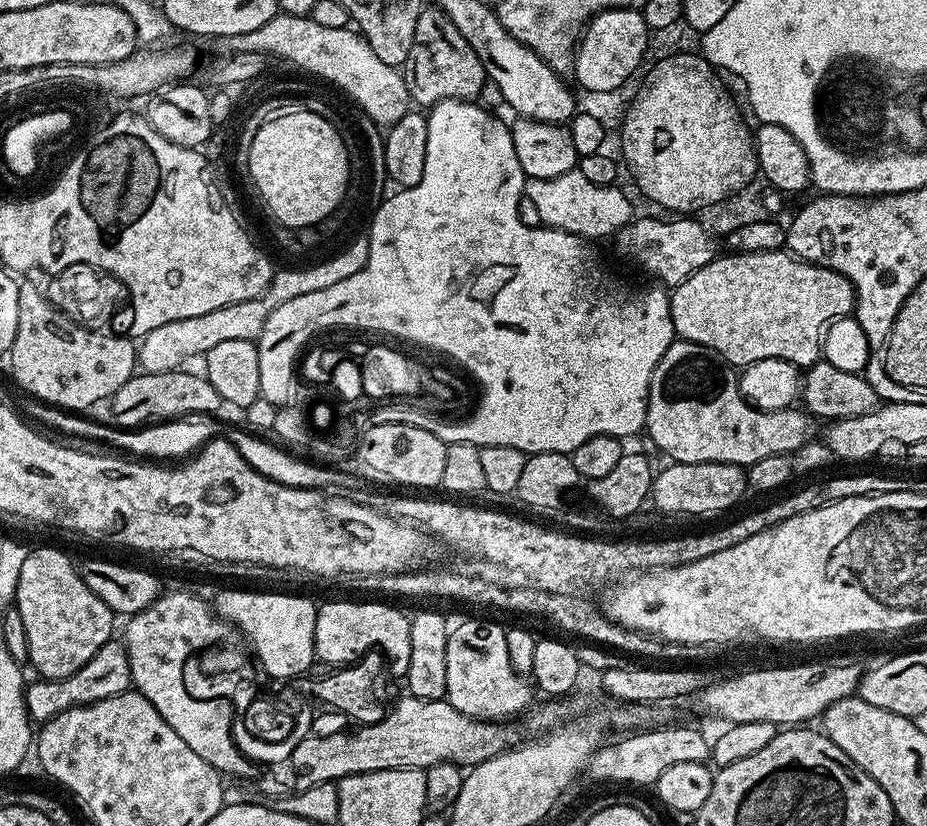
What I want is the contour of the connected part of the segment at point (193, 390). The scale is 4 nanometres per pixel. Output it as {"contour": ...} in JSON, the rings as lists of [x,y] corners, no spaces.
{"contour":[[[173,370],[170,372],[146,372],[133,374],[126,382],[126,386],[121,386],[117,392],[112,395],[110,407],[116,415],[115,423],[119,427],[129,429],[139,429],[153,422],[174,421],[181,418],[204,418],[209,414],[207,412],[216,412],[222,408],[222,401],[218,390],[210,386],[207,376],[196,372],[184,372],[188,370]]]}

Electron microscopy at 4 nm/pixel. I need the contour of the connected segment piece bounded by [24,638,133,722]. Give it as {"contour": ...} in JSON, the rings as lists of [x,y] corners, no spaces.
{"contour":[[[119,639],[107,640],[100,649],[86,662],[86,666],[79,668],[64,680],[50,680],[36,678],[27,685],[24,693],[24,704],[28,707],[29,717],[33,721],[43,722],[62,714],[62,710],[71,708],[73,704],[89,704],[98,702],[102,698],[114,698],[114,694],[122,694],[133,687],[130,674],[130,658],[128,650]]]}

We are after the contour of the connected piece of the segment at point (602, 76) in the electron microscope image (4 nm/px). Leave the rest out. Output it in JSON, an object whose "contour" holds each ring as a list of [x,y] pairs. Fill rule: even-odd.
{"contour":[[[607,8],[605,12],[598,12],[582,34],[574,76],[584,92],[610,92],[613,85],[621,84],[632,73],[633,63],[640,60],[641,51],[646,47],[644,14],[635,8]]]}

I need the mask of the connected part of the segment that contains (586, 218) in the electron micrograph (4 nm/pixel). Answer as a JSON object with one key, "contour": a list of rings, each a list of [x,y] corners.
{"contour":[[[578,170],[558,174],[558,178],[529,179],[524,186],[524,195],[534,202],[542,225],[592,242],[599,236],[611,237],[634,219],[632,200],[620,186],[594,186],[594,182]]]}

